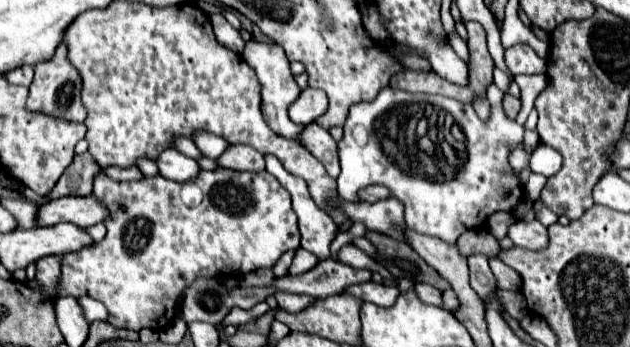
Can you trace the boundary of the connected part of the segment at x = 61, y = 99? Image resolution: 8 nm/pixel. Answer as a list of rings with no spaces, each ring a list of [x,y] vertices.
[[[58,45],[58,53],[54,53],[54,57],[50,61],[38,63],[34,67],[34,71],[36,71],[36,75],[34,75],[34,81],[30,85],[26,109],[30,109],[32,113],[58,117],[58,119],[72,121],[72,123],[82,123],[86,119],[86,109],[80,103],[82,79],[66,57],[66,45]]]

